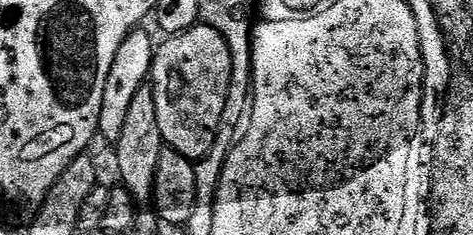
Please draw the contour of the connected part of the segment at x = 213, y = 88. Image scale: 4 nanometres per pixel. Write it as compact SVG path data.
M199 25L193 27L190 31L185 31L183 35L173 36L169 40L170 42L170 91L174 96L170 99L170 124L165 124L162 127L162 138L173 150L182 152L183 155L187 157L205 157L209 155L210 150L214 148L214 140L219 134L218 126L221 128L223 126L226 117L226 108L230 101L230 87L234 83L234 70L232 69L232 53L230 52L230 47L226 43L226 38L221 35L214 27L209 25Z

